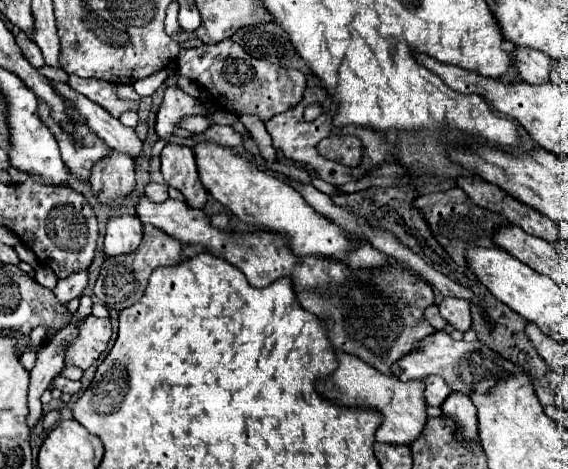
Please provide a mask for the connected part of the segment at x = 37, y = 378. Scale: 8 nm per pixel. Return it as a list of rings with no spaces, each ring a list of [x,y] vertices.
[[[70,321],[68,325],[64,325],[56,337],[52,337],[50,343],[46,343],[40,351],[38,351],[38,359],[34,369],[30,371],[30,391],[28,391],[28,425],[34,427],[38,423],[38,419],[42,417],[42,403],[40,403],[40,395],[50,387],[52,379],[56,375],[62,373],[62,369],[66,367],[64,363],[64,355],[66,355],[66,347],[78,337],[80,329],[76,327],[74,321]]]

